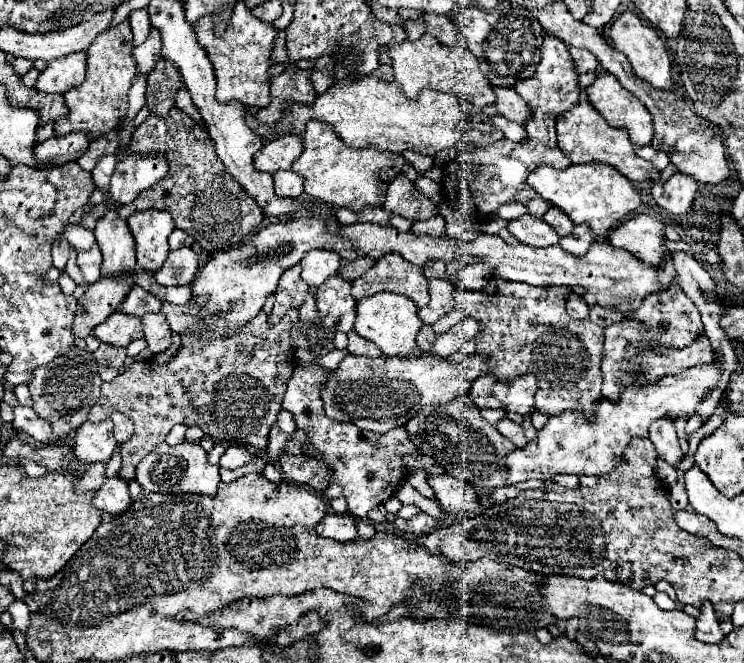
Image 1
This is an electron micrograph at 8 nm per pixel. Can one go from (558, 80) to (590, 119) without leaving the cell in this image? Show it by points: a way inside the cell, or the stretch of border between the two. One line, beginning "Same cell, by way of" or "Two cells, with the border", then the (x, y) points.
Two cells, with the border (571, 164), (570, 160), (566, 158), (565, 153), (558, 148), (556, 122), (562, 114), (565, 114), (565, 111), (576, 106), (581, 100), (579, 75)

